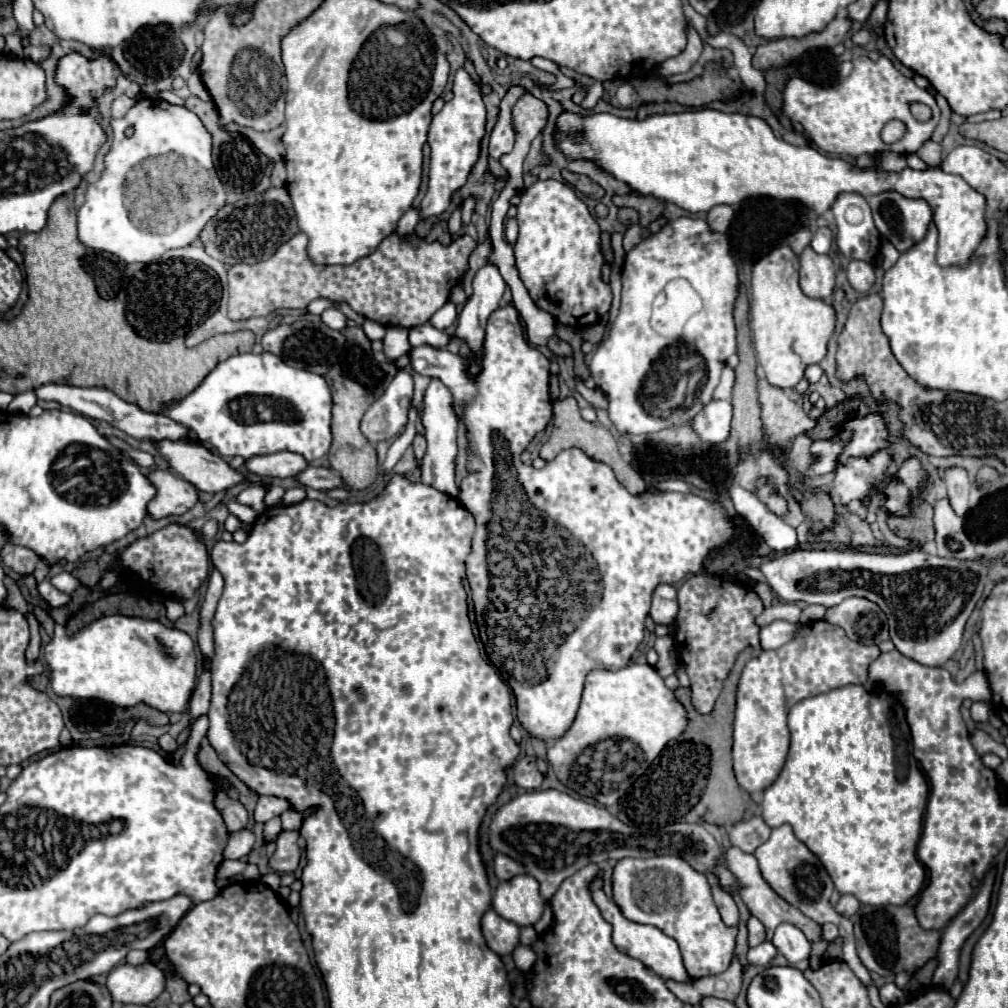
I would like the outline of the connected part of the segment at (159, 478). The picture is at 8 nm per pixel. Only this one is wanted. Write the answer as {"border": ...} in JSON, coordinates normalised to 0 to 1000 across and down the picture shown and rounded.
{"border":[[[154,465],[146,471],[146,475],[156,487],[146,501],[146,511],[150,515],[182,511],[195,499],[195,485],[172,467]]]}

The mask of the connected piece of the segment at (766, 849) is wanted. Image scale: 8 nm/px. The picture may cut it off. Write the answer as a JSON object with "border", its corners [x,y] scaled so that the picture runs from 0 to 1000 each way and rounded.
{"border":[[[775,818],[775,820],[769,820],[765,822],[765,830],[753,838],[753,842],[749,842],[747,846],[753,854],[753,862],[755,862],[755,868],[757,872],[763,876],[763,880],[773,888],[777,890],[783,898],[787,898],[789,902],[793,902],[797,908],[801,908],[803,912],[811,914],[811,916],[828,916],[832,920],[832,930],[836,934],[836,953],[844,959],[844,963],[858,975],[862,977],[864,975],[864,967],[862,963],[856,959],[854,951],[850,949],[848,945],[848,930],[846,930],[846,918],[840,910],[832,908],[822,892],[824,892],[824,886],[826,886],[826,874],[824,870],[820,868],[818,860],[814,858],[814,854],[811,852],[809,846],[805,846],[801,842],[799,836],[795,836],[789,828],[787,828],[787,822],[785,818]]]}

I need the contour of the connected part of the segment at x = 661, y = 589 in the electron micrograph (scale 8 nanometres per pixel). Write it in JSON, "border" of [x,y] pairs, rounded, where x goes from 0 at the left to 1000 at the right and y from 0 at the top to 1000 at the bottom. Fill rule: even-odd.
{"border":[[[654,580],[648,586],[648,598],[646,598],[646,614],[656,620],[666,620],[672,610],[672,586],[666,580]]]}

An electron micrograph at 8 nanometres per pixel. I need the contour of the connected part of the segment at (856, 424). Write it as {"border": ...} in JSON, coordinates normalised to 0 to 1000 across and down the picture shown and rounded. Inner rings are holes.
{"border":[[[870,410],[842,416],[834,424],[834,428],[828,432],[828,436],[840,438],[840,443],[834,449],[832,459],[844,451],[864,451],[870,445],[882,443],[878,420],[876,420],[874,412],[870,412]]]}

